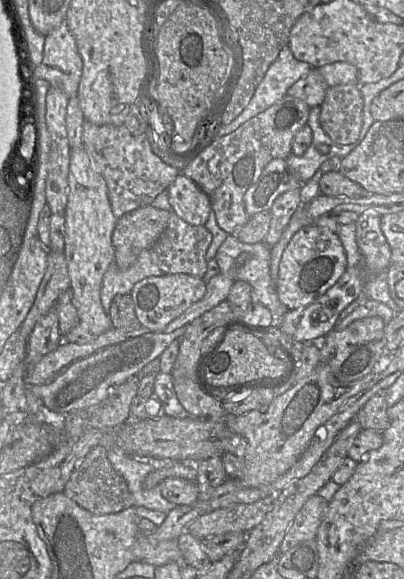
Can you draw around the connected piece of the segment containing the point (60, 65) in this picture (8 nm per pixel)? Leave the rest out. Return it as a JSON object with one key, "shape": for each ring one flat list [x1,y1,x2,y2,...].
{"shape":[[66,17,60,26,46,35,44,57,34,75,74,97,78,96,82,73,83,60]]}

